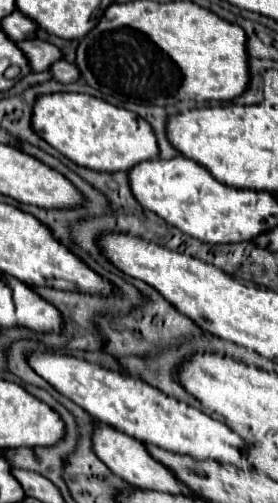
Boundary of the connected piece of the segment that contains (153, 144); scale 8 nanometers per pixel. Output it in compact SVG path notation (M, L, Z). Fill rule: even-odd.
M62 92L40 96L34 106L32 128L72 162L98 172L132 170L142 160L154 160L160 154L156 134L146 120L126 108L118 108L88 94Z

